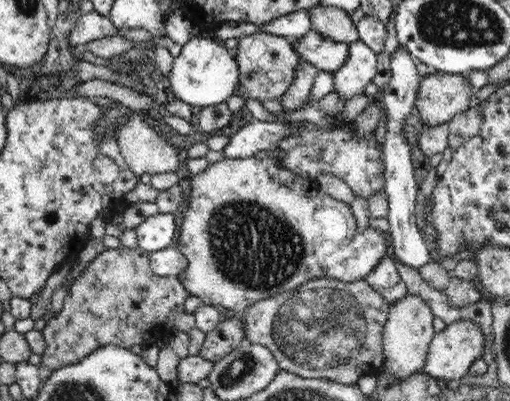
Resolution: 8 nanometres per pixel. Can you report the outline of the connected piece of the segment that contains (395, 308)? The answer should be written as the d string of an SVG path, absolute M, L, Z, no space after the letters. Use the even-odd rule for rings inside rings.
M406 295L404 299L396 301L390 307L388 313L388 321L386 321L386 329L384 329L384 365L380 367L380 375L392 375L396 381L404 381L414 373L422 373L422 369L426 367L426 359L428 359L428 351L430 351L430 343L434 339L434 313L430 311L430 307L414 295Z

